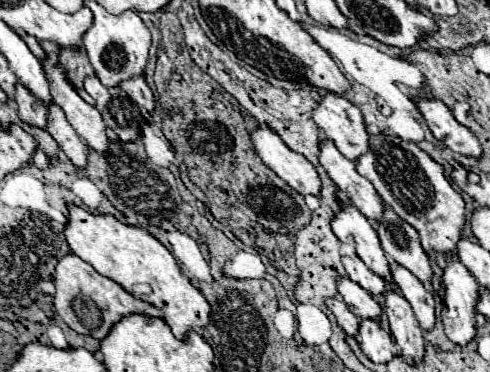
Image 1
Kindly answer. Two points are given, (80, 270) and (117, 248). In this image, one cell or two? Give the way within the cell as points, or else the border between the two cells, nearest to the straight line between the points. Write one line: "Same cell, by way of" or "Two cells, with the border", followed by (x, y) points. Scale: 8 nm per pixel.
Two cells, with the border (70, 252), (78, 255), (86, 263), (90, 263), (100, 275), (113, 279), (118, 285), (122, 285), (128, 293), (140, 299)

